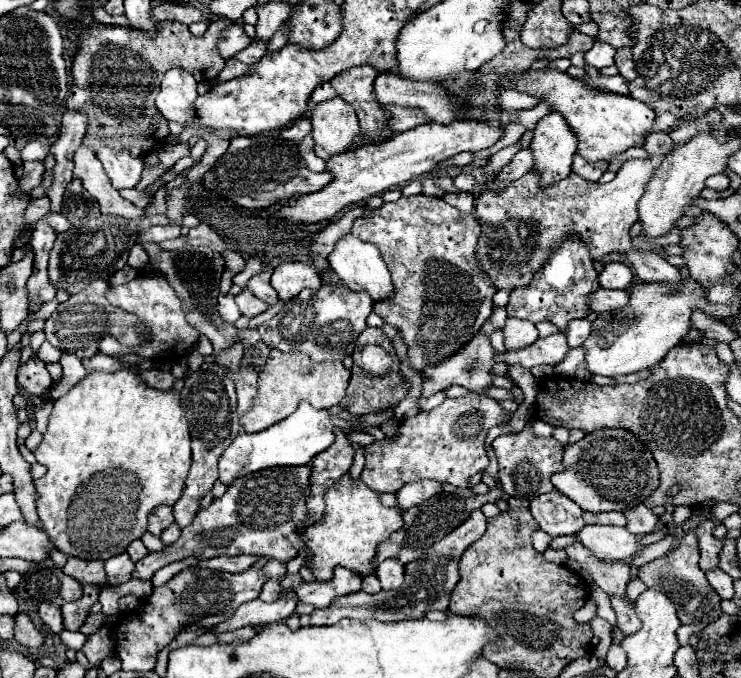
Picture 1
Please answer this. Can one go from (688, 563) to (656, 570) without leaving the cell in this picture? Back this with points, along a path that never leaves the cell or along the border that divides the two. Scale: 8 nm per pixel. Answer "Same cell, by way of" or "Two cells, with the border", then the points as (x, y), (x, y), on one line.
Same cell, by way of (676, 570)

